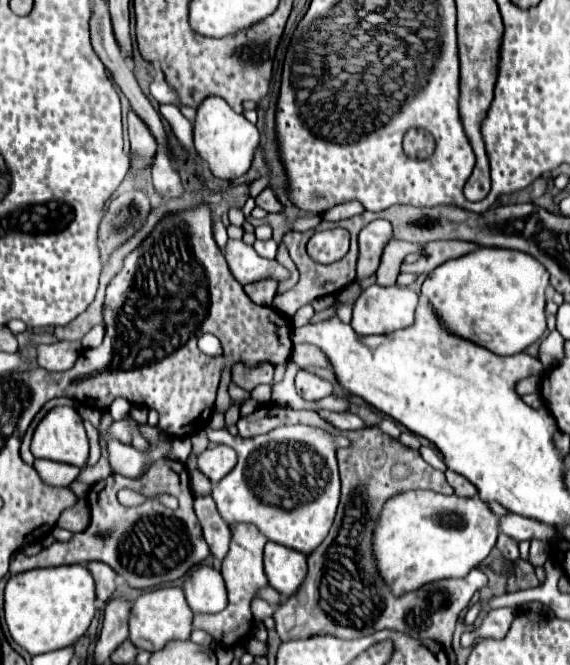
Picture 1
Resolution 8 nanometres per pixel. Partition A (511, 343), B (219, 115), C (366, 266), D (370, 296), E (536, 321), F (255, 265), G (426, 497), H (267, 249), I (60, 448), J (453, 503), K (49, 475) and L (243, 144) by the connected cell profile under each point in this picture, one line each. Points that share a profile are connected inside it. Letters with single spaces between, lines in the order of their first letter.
A E
B L
C
D
F
G J
H
I
K

